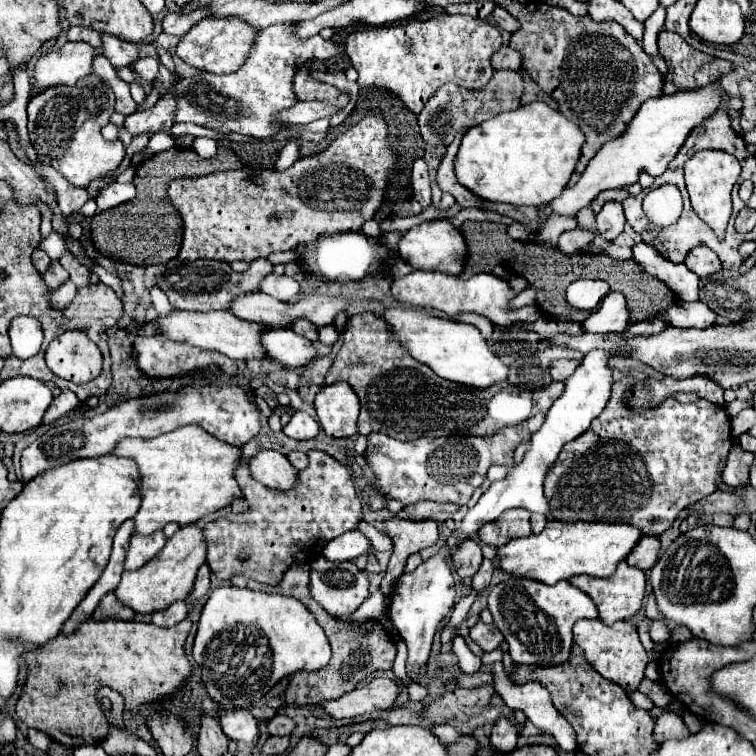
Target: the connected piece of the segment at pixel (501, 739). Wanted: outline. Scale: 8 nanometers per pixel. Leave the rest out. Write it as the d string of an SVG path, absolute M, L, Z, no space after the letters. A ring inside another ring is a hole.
M501 716L493 724L493 732L491 732L489 740L491 740L493 748L497 748L501 752L511 752L511 748L515 748L515 744L517 744L517 736L519 736L519 730L517 730L515 722Z

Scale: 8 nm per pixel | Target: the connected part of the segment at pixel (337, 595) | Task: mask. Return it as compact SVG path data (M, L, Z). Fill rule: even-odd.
M319 556L311 562L311 578L309 578L311 596L333 616L341 618L353 614L369 596L369 582L365 572L361 572L353 562L331 562L325 556Z

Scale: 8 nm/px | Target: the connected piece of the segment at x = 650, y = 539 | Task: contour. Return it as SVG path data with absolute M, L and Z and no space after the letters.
M643 536L641 542L637 542L637 546L633 548L633 552L629 552L627 564L647 572L657 562L657 558L659 558L659 538L657 536Z

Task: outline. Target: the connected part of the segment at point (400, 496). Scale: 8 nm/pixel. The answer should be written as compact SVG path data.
M538 413L529 420L503 428L493 436L449 436L449 438L427 438L421 436L415 442L393 440L383 434L367 436L365 462L375 474L373 488L391 500L399 500L405 506L411 506L419 500L431 502L455 502L465 506L487 476L489 466L493 464L514 464L514 452L519 444L530 440L531 434L537 432L545 421L545 414Z

